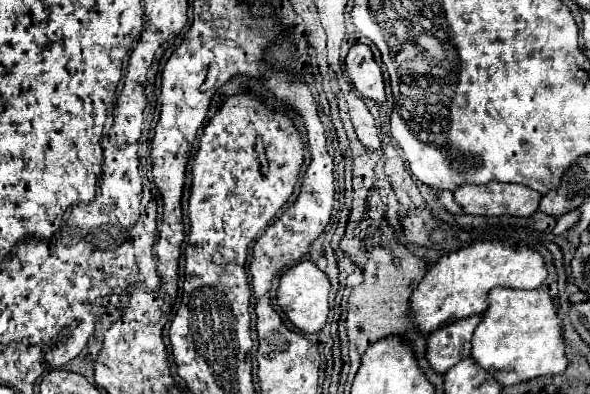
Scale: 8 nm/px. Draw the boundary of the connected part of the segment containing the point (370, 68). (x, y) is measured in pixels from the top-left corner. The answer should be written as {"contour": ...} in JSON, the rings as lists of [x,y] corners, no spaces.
{"contour":[[[355,43],[345,59],[345,69],[355,83],[355,89],[361,97],[383,103],[385,101],[385,79],[379,65],[373,59],[373,51],[363,45]]]}

